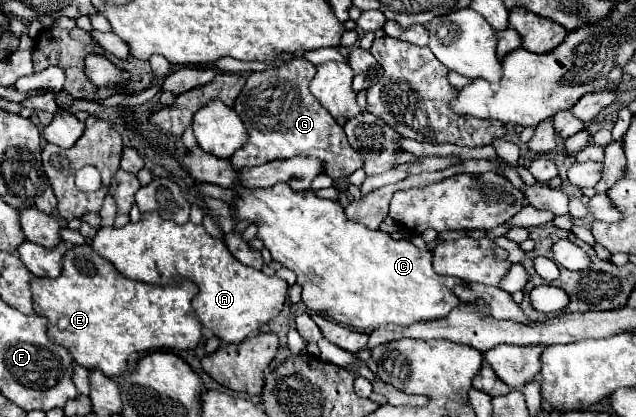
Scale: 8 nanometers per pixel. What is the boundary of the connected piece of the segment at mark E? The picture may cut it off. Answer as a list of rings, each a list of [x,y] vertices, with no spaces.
[[[72,246],[62,258],[62,274],[58,278],[34,278],[32,296],[36,314],[48,320],[48,336],[54,344],[64,346],[76,364],[88,370],[100,370],[106,376],[118,376],[126,370],[130,354],[148,354],[154,350],[188,350],[198,346],[202,338],[202,324],[196,318],[190,300],[198,294],[194,282],[180,286],[150,286],[134,282],[116,272],[116,268],[92,250],[92,246]]]

